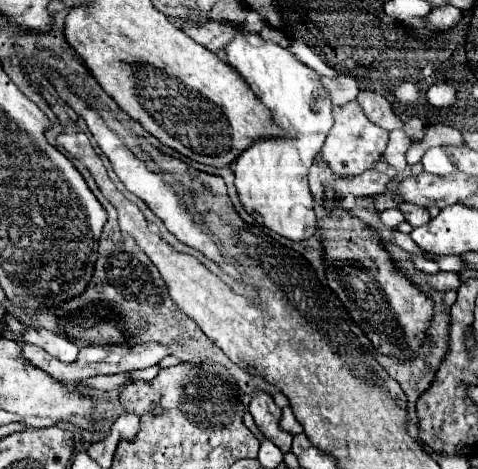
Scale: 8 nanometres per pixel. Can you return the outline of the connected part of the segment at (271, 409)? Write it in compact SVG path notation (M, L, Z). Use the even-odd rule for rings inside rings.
M254 391L248 411L252 413L252 417L264 437L268 437L276 447L280 447L280 451L284 451L284 453L290 451L292 435L278 427L280 407L276 407L276 403L272 401L272 397L268 393Z

